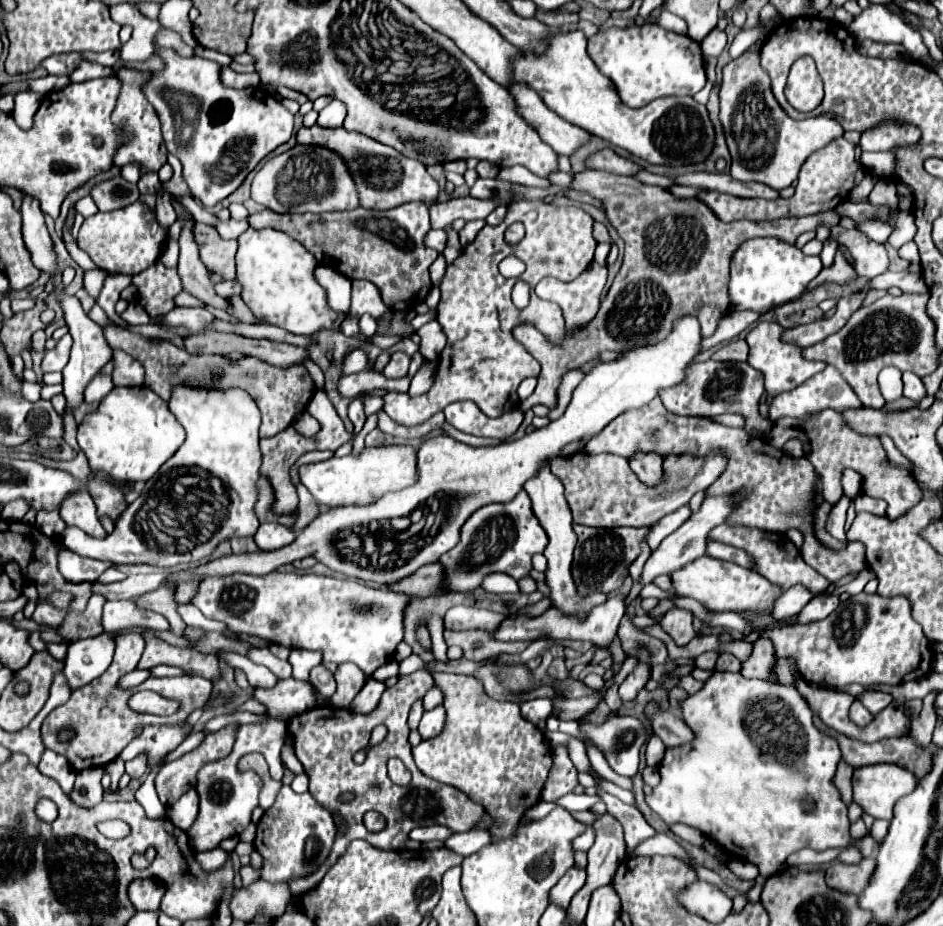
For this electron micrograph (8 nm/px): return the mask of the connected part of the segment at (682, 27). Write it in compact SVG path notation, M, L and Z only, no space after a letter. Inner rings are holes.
M661 11L659 17L651 17L651 19L647 19L647 23L655 23L655 25L665 27L669 31L675 31L679 35L687 35L687 23L679 15L669 13L669 11Z

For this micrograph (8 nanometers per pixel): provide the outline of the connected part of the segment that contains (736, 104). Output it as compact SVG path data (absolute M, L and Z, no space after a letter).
M751 47L745 55L731 61L723 69L719 119L723 123L733 159L731 177L737 181L765 183L781 191L797 179L801 165L811 153L843 135L843 127L839 127L839 121L829 115L807 117L801 121L791 119L773 96L770 83L767 73L761 71L759 53L753 53Z

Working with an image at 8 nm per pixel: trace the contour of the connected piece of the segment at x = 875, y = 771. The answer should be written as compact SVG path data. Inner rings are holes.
M867 765L859 767L853 773L853 801L857 801L865 813L873 815L875 819L893 819L893 807L903 797L909 795L915 789L917 777L911 775L911 771L897 767L897 765Z

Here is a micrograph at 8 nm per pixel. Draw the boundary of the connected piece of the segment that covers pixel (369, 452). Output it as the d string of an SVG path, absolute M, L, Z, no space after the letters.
M409 445L393 447L369 447L359 457L331 457L321 463L299 467L301 483L311 491L313 499L323 507L339 507L351 503L371 503L387 491L403 489L415 483L417 477L417 457L415 449Z

